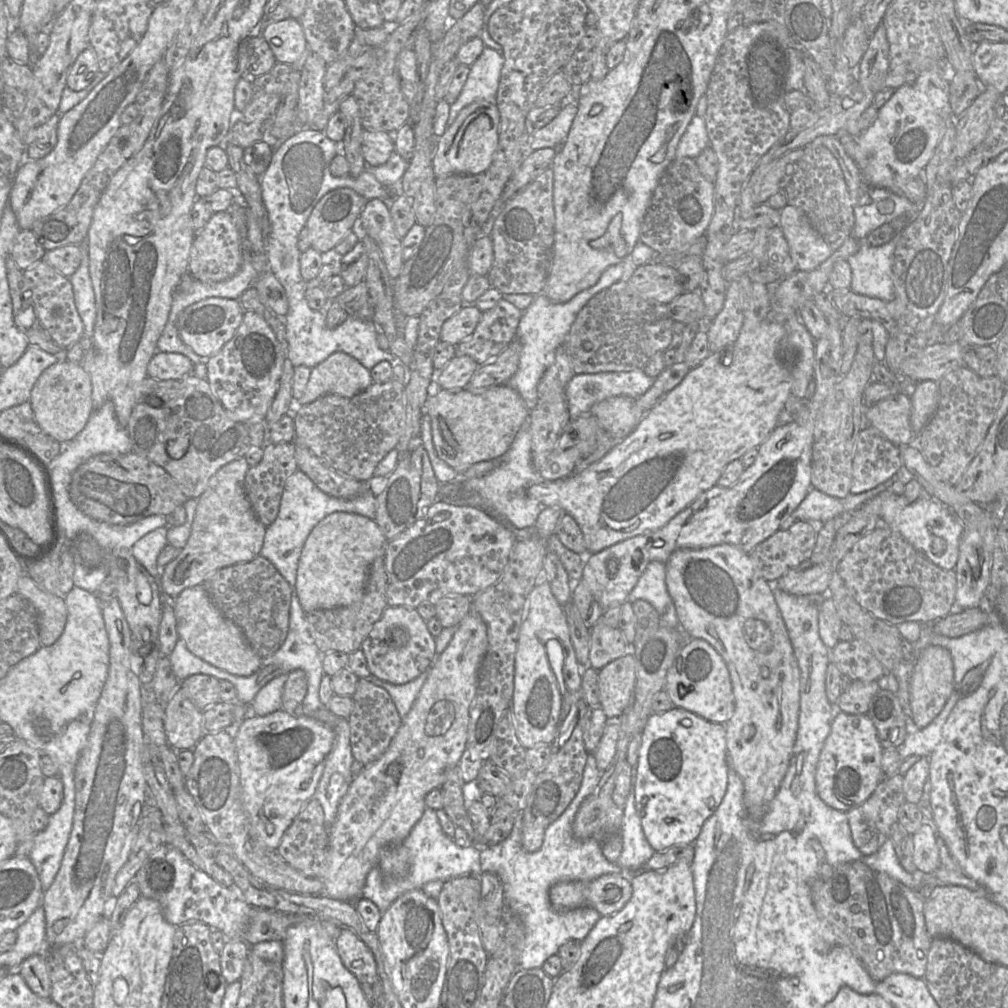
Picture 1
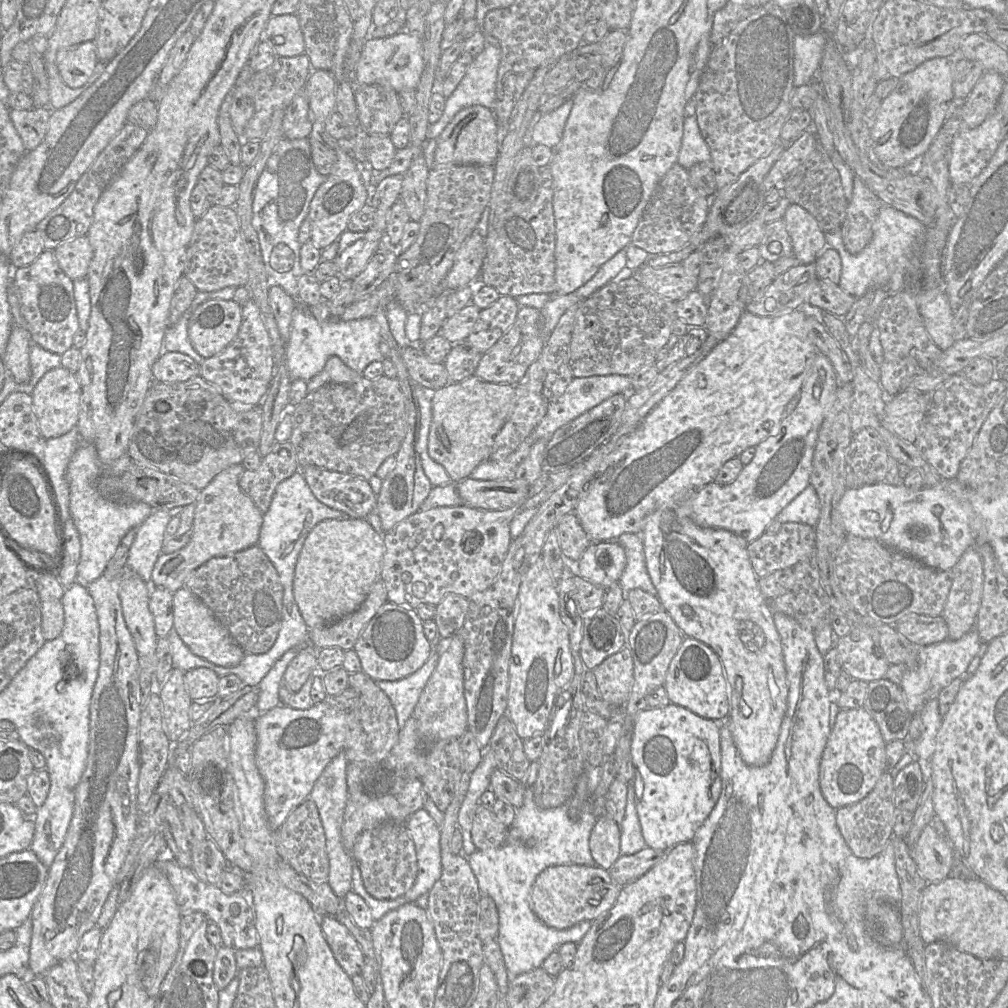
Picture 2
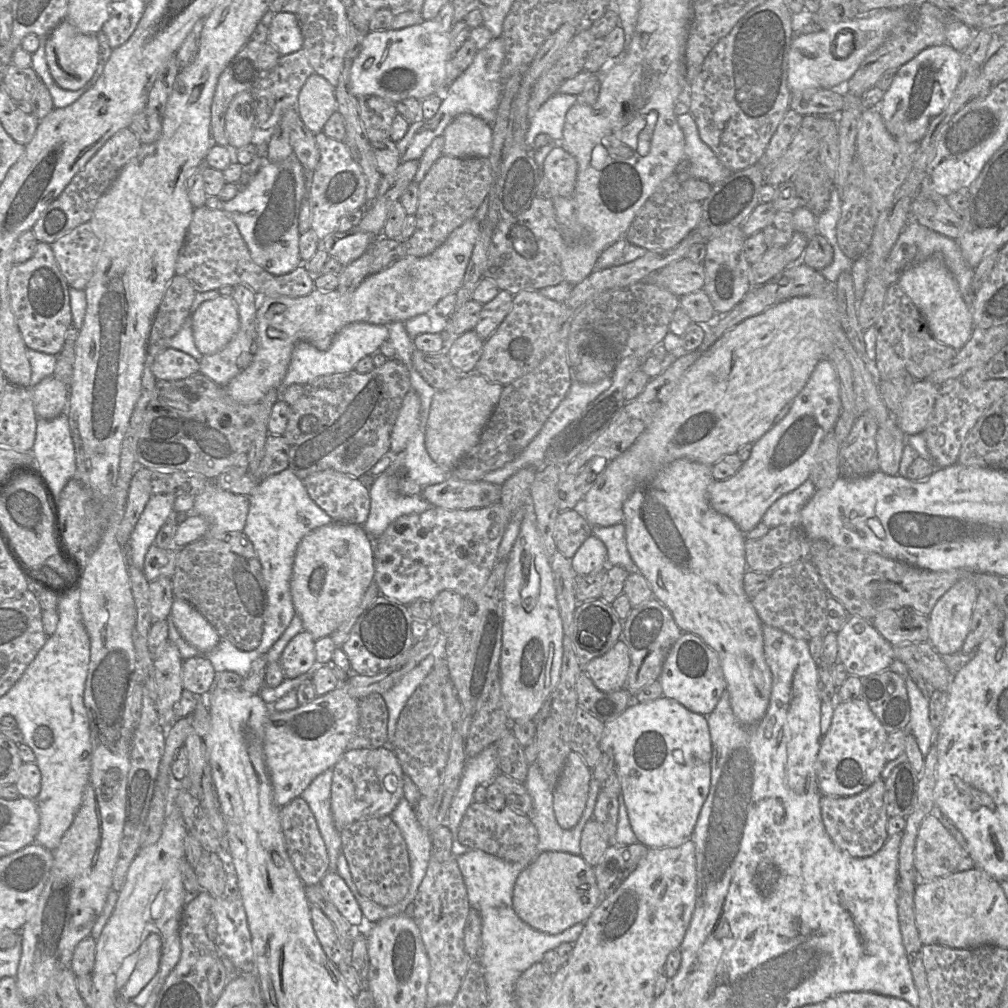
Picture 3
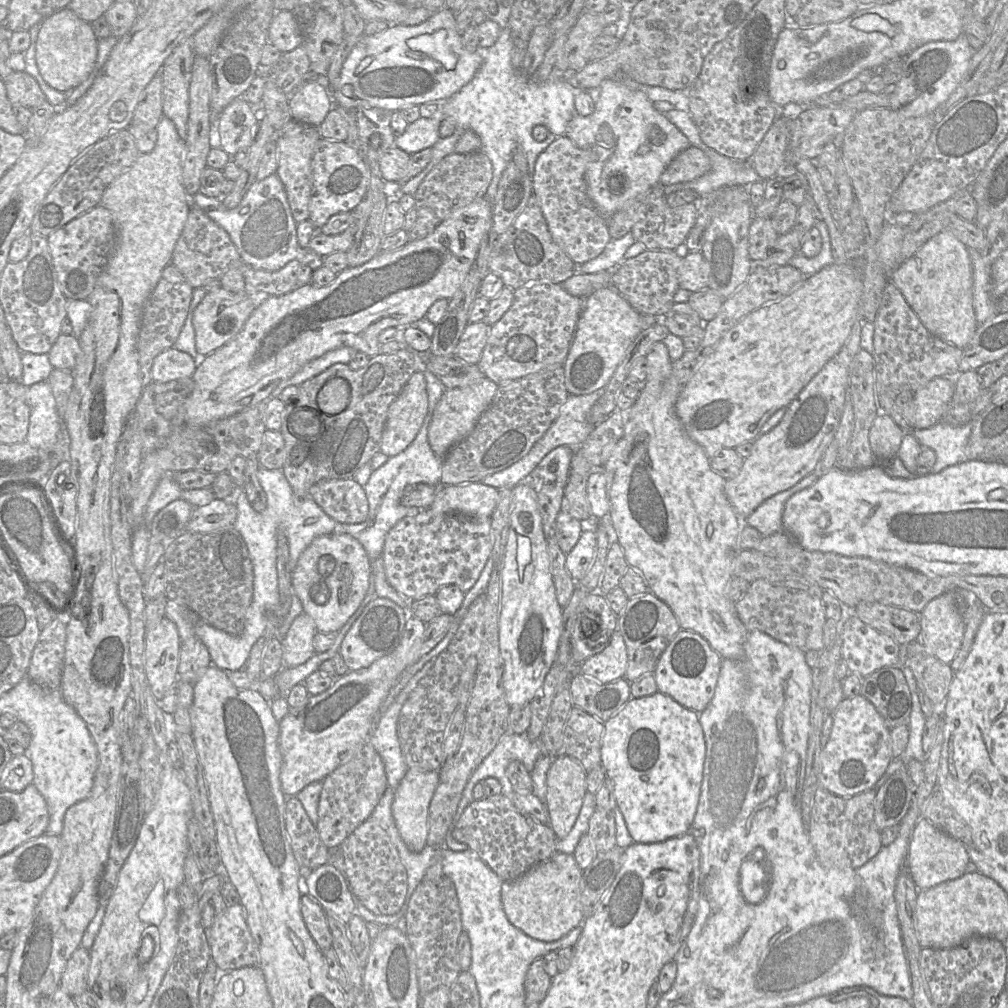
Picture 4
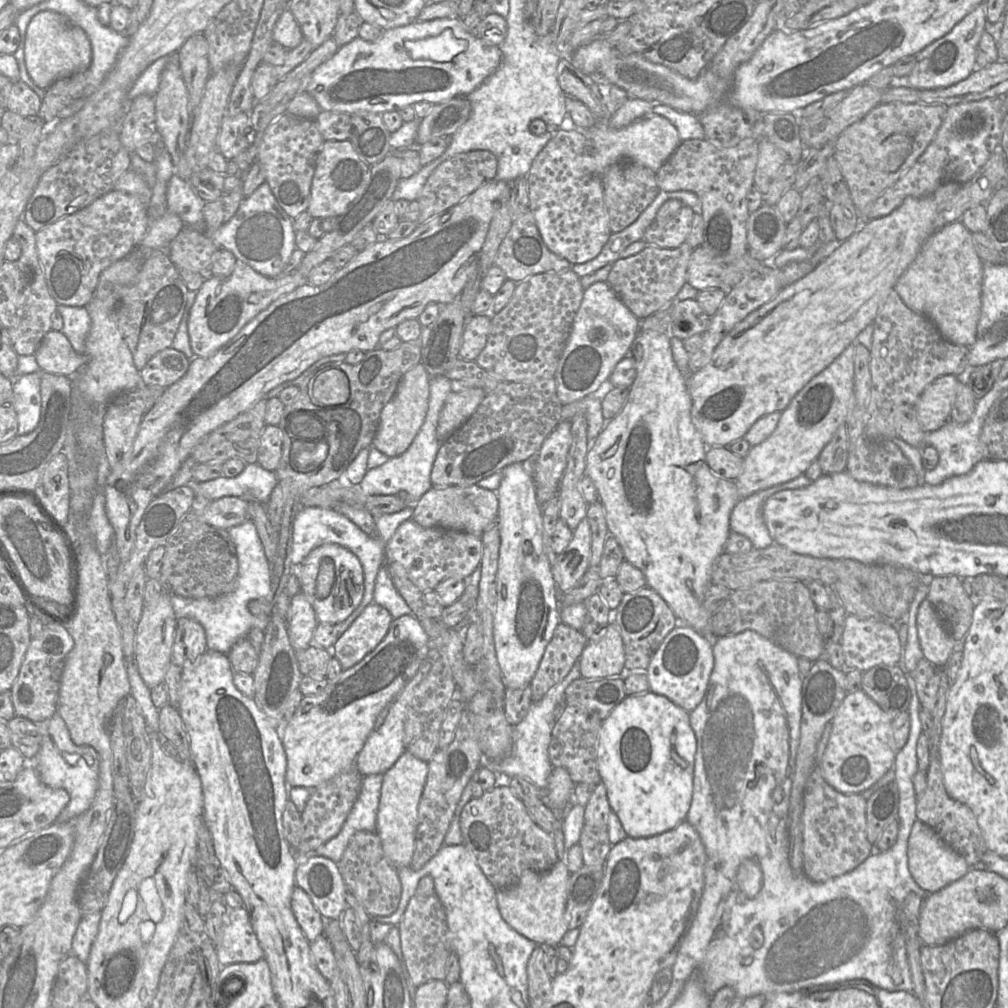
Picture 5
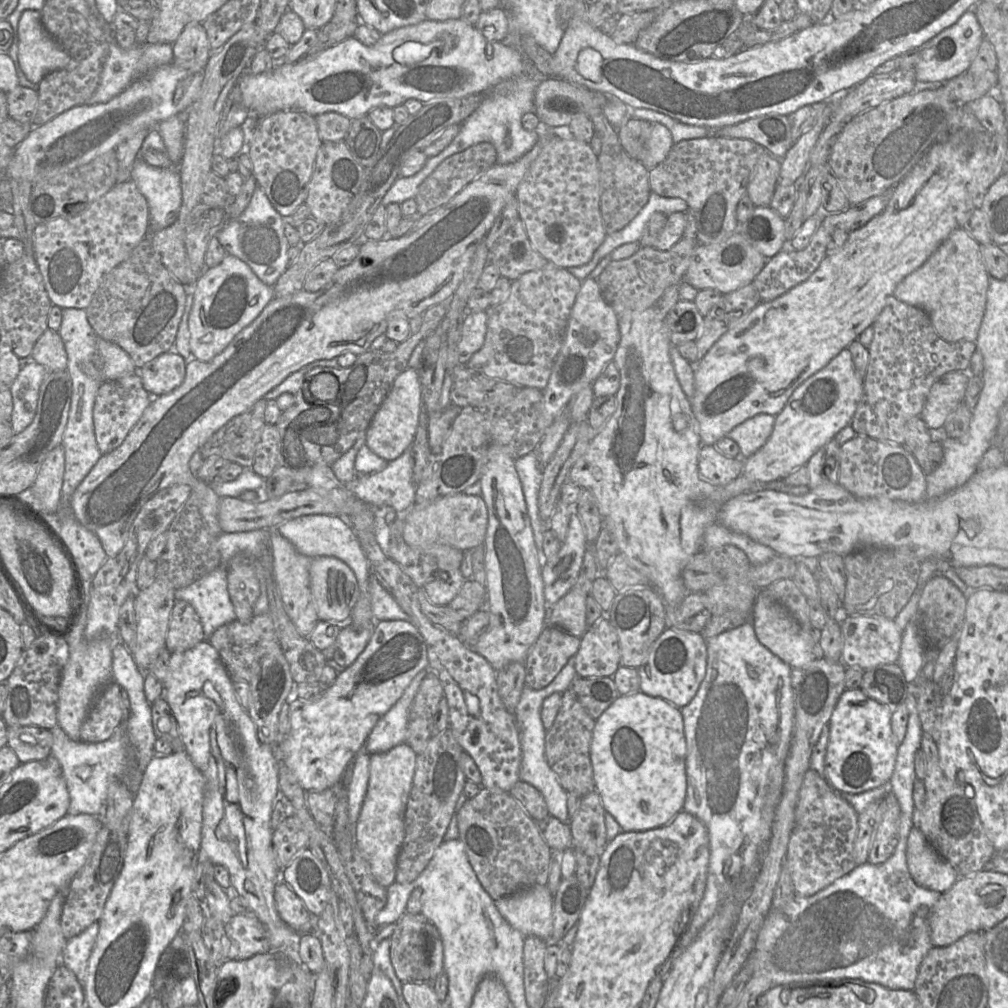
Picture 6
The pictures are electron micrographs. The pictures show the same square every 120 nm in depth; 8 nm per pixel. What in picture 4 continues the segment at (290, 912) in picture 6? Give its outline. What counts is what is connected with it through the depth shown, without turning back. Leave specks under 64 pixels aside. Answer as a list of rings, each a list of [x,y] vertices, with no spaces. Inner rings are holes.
[[[307,894],[300,899],[301,914],[304,923],[319,949],[328,950],[332,947],[332,935],[326,915],[320,904]]]

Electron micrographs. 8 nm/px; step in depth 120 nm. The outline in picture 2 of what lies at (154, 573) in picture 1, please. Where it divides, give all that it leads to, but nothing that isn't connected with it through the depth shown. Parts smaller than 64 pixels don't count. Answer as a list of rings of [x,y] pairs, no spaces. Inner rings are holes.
[[[154,509],[137,528],[129,549],[126,566],[152,586],[151,575],[161,554],[166,526],[171,519],[169,510]]]

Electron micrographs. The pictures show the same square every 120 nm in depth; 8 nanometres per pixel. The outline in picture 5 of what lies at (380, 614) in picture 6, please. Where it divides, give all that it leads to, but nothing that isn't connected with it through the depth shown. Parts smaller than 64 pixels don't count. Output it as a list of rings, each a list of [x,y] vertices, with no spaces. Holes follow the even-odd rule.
[[[386,564],[380,567],[376,576],[373,602],[386,608],[393,619],[411,614],[410,607],[395,588]]]

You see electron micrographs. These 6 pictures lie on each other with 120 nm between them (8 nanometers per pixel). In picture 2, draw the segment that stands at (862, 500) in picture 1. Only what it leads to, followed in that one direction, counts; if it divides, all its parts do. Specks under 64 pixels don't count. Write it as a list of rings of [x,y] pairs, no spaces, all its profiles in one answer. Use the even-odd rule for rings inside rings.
[[[809,484],[777,515],[781,523],[798,522],[816,527],[819,521],[821,504],[816,489]]]

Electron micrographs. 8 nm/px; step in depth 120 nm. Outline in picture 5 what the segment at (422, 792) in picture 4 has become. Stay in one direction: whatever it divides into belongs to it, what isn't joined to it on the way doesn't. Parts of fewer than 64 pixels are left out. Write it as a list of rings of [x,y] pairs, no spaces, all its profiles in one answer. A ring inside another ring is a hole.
[[[404,751],[395,764],[383,774],[377,811],[376,833],[386,858],[397,869],[409,866],[415,849],[419,801],[428,774],[428,762]]]

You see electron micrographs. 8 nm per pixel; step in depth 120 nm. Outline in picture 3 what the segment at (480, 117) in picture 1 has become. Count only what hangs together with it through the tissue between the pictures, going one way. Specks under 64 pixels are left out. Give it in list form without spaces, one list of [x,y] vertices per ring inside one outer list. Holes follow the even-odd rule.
[[[463,113],[456,116],[442,136],[444,137],[443,155],[457,158],[488,158],[491,153],[493,130],[483,119],[473,114]]]

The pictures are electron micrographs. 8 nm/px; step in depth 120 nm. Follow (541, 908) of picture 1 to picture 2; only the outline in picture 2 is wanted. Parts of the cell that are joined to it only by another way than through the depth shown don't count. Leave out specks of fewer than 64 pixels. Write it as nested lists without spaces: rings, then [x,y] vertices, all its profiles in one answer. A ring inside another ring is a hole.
[[[586,765],[586,799],[581,808],[580,818],[576,821],[570,820],[568,816],[569,802],[553,809],[540,809],[535,804],[532,787],[526,787],[524,802],[517,809],[516,817],[508,831],[506,842],[497,848],[476,851],[468,858],[469,865],[477,878],[482,894],[490,896],[498,909],[499,929],[496,941],[503,954],[509,982],[521,974],[541,967],[543,961],[551,953],[558,952],[561,945],[567,942],[578,944],[590,929],[591,921],[588,920],[581,921],[570,928],[562,930],[545,925],[530,907],[530,892],[536,877],[547,867],[572,864],[596,866],[589,848],[589,837],[597,820],[593,812],[593,794],[600,782],[601,774],[601,766]]]

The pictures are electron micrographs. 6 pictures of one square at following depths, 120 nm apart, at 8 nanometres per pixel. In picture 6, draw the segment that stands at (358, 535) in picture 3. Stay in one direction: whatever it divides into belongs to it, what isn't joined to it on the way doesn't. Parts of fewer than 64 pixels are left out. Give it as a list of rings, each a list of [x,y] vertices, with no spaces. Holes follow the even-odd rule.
[[[319,556],[312,559],[309,576],[319,620],[348,621],[360,595],[353,570],[339,558]]]

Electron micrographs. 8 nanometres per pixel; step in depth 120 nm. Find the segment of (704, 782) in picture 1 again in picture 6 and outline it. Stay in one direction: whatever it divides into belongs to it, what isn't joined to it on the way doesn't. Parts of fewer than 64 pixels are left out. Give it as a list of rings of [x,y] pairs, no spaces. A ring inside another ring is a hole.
[[[642,691],[619,695],[595,720],[590,746],[595,791],[622,832],[665,826],[683,810],[686,751],[681,710],[663,698]]]

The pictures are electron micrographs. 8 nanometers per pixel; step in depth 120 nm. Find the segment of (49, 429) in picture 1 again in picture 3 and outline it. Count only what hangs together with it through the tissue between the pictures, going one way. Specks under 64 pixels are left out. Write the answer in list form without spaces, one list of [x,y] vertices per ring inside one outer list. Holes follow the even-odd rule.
[[[54,375],[45,377],[31,388],[37,418],[53,419],[68,412],[70,388]]]

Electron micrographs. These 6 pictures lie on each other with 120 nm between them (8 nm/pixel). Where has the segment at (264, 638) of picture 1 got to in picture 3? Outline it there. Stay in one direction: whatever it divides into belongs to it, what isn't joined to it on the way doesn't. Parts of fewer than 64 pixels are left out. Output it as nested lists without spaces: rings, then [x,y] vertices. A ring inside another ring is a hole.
[[[230,532],[223,539],[203,537],[178,549],[171,582],[174,597],[193,605],[214,627],[221,639],[228,640],[242,651],[252,651],[260,645],[268,607],[268,593],[261,563],[252,542],[244,532]]]

